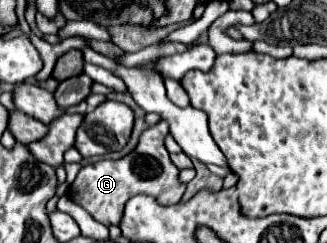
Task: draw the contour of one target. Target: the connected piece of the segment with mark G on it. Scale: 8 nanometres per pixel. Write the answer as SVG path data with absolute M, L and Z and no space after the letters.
M162 118L158 124L146 128L140 134L136 148L120 160L100 160L94 164L86 164L80 168L74 184L68 190L72 202L82 206L96 222L104 226L118 226L124 216L124 204L136 194L150 194L162 206L178 204L186 184L180 182L180 170L168 156L164 146L164 138L168 134L168 122Z

